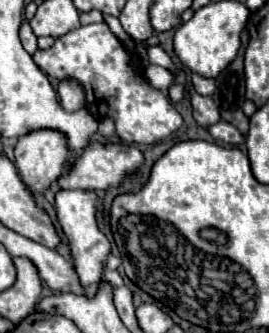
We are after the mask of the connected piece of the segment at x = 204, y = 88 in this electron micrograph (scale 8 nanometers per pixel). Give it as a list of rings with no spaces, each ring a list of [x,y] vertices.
[[[193,74],[191,82],[193,82],[195,90],[197,90],[201,96],[211,96],[211,94],[215,92],[215,82],[213,82],[213,80],[207,80],[207,78],[199,76],[199,74]]]

